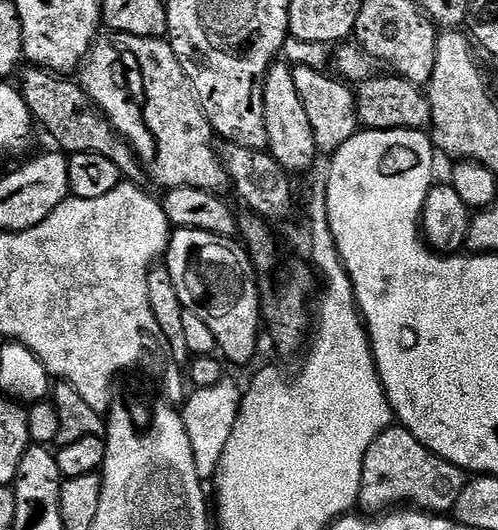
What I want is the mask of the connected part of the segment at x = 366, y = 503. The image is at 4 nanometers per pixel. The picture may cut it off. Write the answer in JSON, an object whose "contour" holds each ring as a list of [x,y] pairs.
{"contour":[[[393,426],[378,434],[366,450],[358,508],[364,514],[384,514],[403,505],[403,500],[413,500],[417,509],[429,514],[448,514],[455,509],[465,483],[463,468],[434,455],[408,428]]]}

